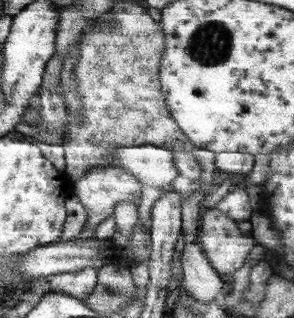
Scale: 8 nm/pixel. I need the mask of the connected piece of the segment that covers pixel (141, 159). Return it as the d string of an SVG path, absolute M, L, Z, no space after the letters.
M146 144L146 146L120 146L112 152L116 168L126 168L146 186L168 190L182 174L174 162L174 150Z

